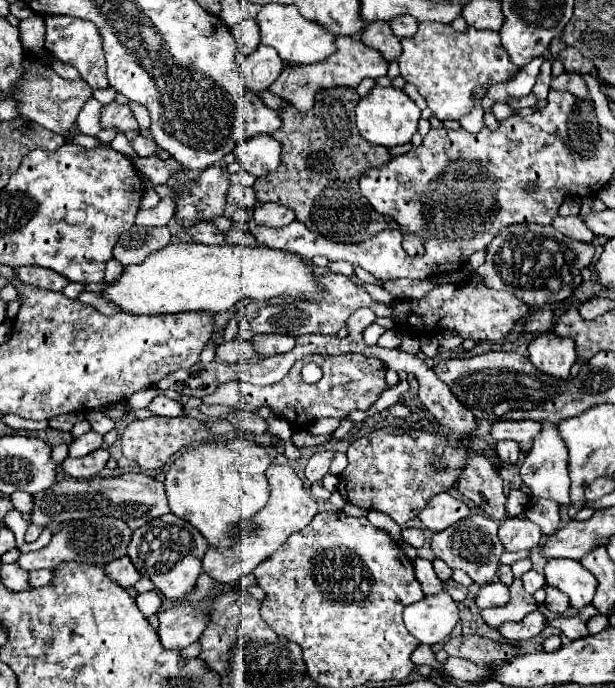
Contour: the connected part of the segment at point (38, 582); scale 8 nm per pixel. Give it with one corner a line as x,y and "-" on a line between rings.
35,570
35,572
29,572
29,586
31,588
39,588
39,586
45,586
49,584
53,578
53,572
51,570

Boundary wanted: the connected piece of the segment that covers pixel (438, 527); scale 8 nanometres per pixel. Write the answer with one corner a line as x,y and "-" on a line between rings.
441,492
433,496
433,500
427,502
427,506
419,512
419,520
433,532
441,532
449,528
451,524
467,518
471,514
469,506
457,498
453,498
447,492

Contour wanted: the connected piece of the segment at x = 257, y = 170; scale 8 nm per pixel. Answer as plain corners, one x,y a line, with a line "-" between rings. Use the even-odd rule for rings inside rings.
269,134
249,138
235,148
239,164
255,178
263,178
265,174
277,170
277,166
281,164
279,154
281,154
281,144

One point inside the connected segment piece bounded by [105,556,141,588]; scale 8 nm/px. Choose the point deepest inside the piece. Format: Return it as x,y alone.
122,570

